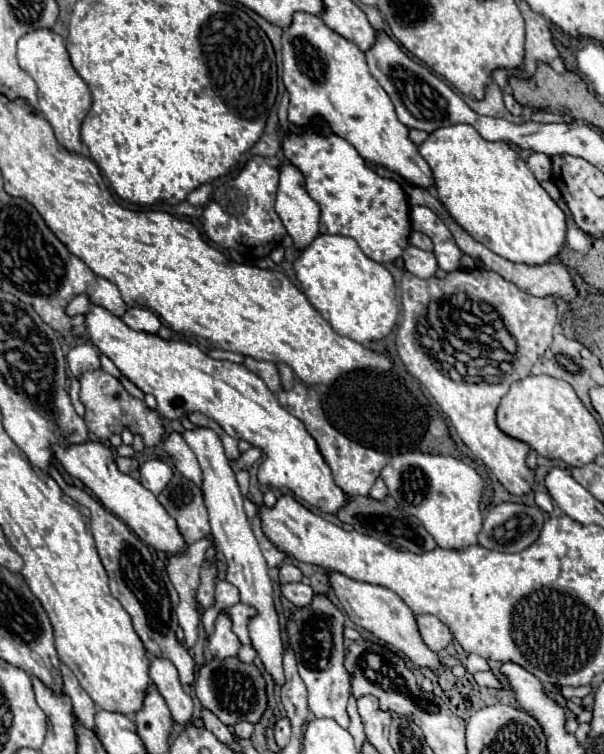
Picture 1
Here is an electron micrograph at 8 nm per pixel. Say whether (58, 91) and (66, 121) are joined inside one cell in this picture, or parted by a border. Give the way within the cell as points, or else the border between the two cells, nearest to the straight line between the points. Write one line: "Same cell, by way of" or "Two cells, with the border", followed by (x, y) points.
Same cell, by way of (70, 101)

